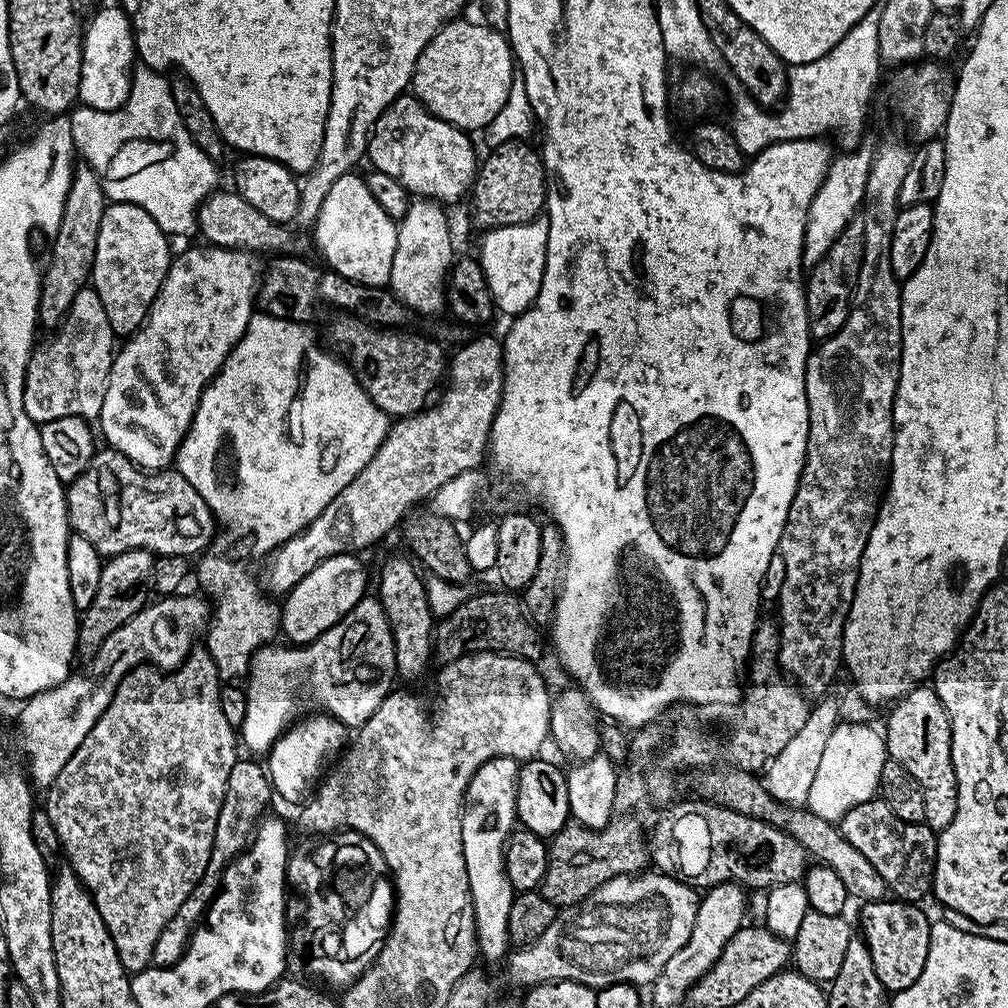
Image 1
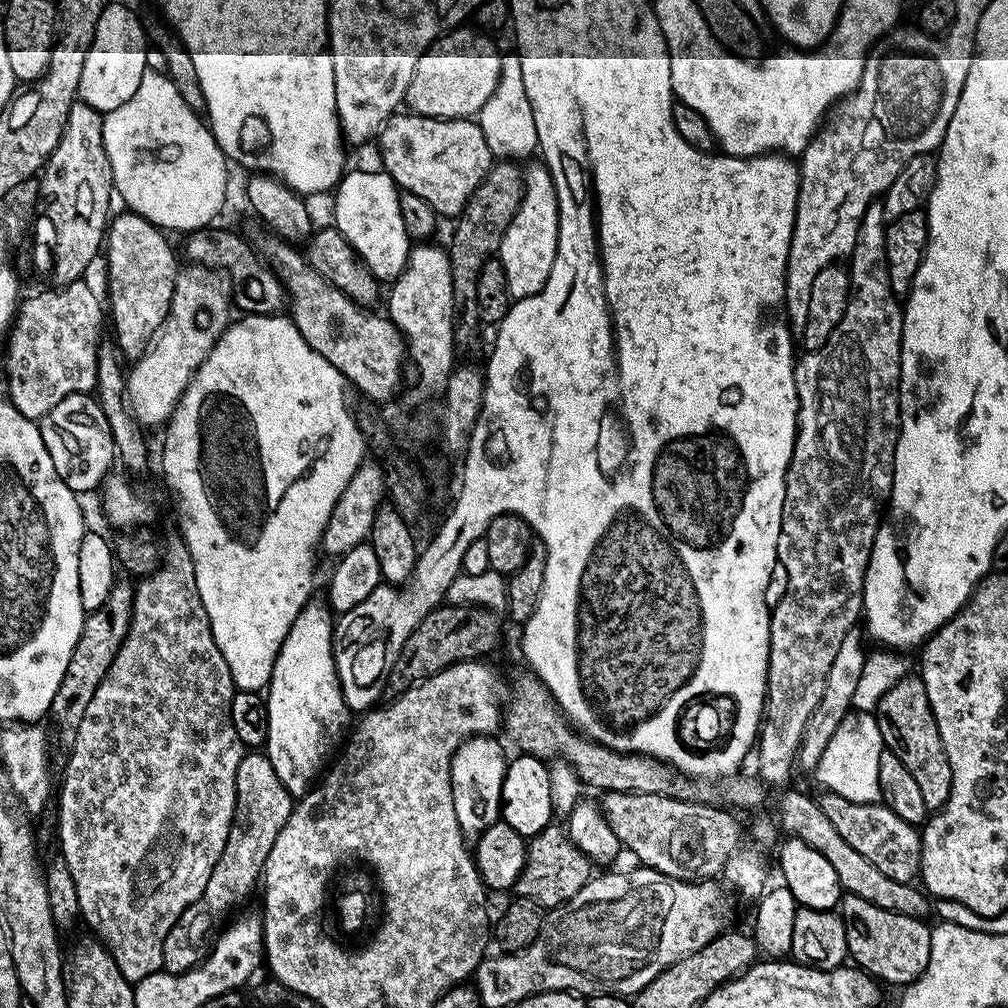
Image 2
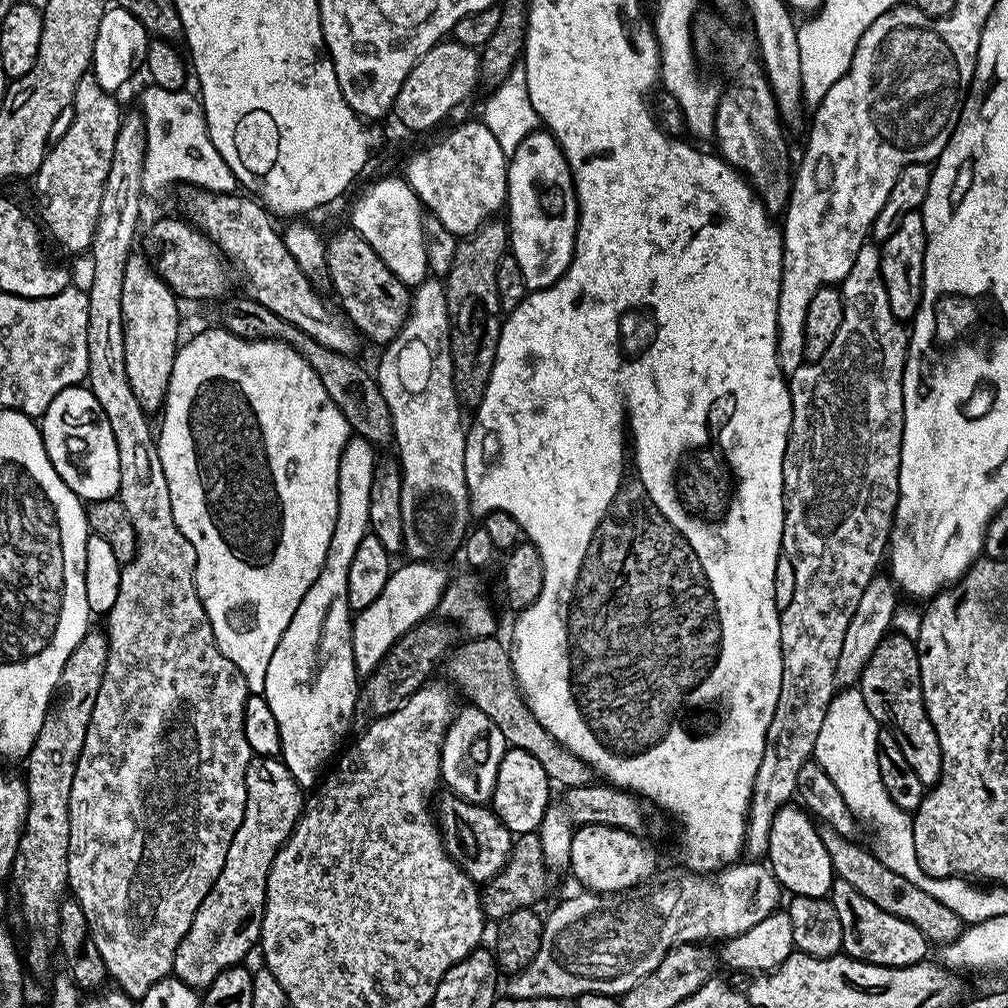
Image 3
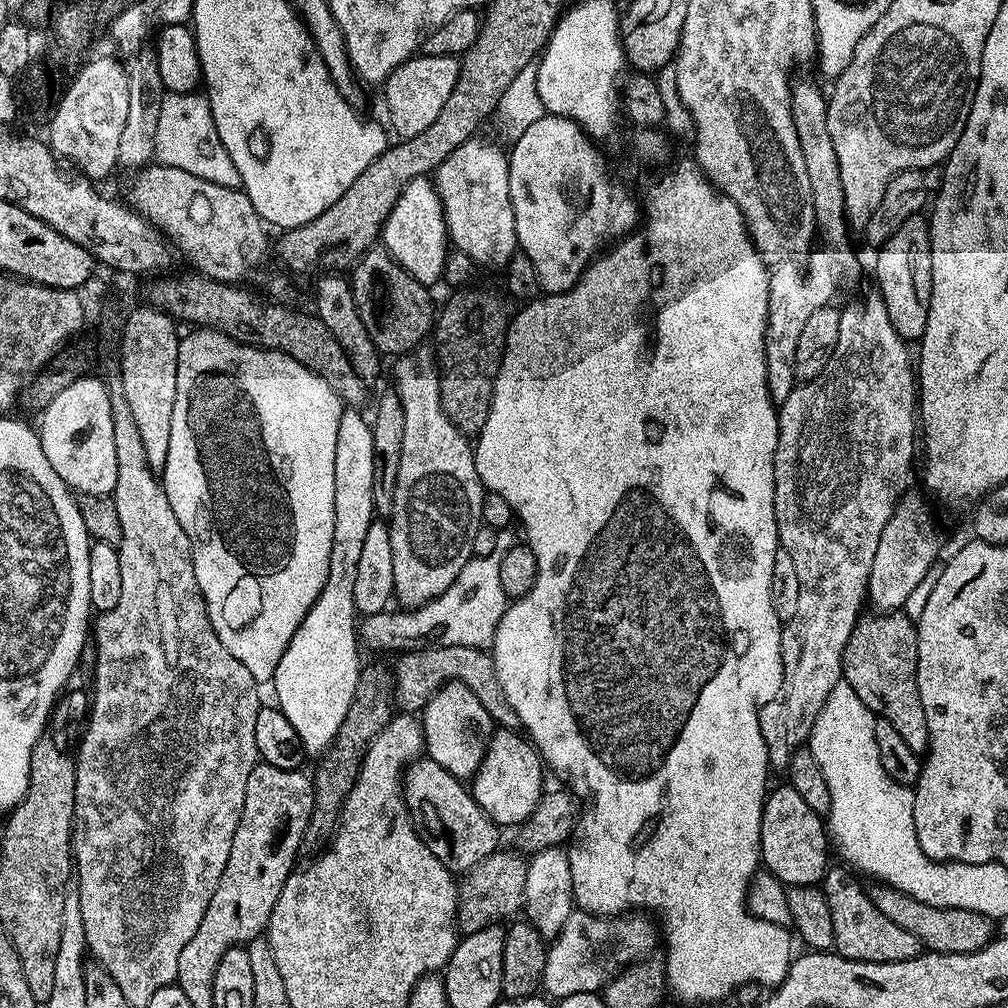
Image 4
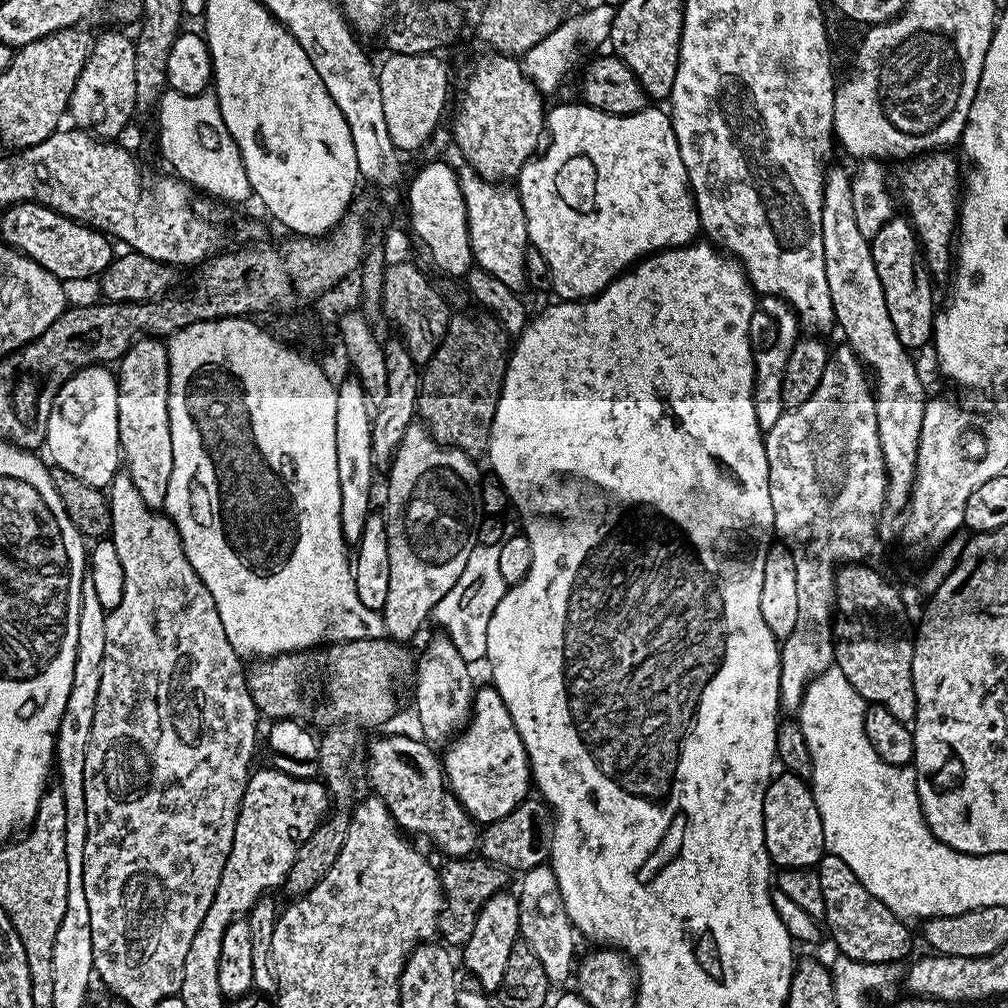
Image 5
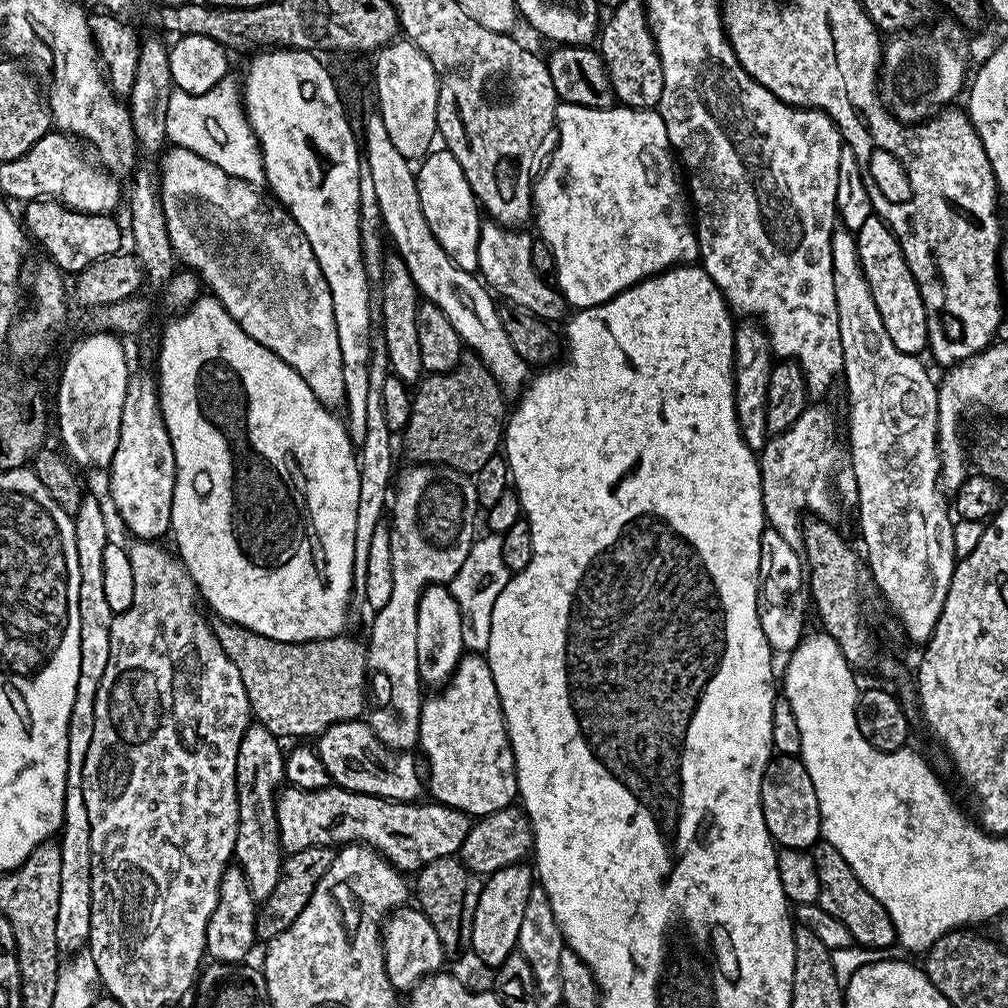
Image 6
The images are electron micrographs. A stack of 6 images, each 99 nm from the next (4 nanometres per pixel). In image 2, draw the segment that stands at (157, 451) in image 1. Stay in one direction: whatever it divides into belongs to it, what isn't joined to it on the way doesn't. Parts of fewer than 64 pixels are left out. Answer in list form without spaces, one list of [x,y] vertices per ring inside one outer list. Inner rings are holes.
[[[199,266],[187,267],[181,267],[176,273],[168,317],[156,333],[154,343],[126,372],[126,403],[137,424],[145,429],[155,424],[167,425],[172,419],[172,411],[178,406],[192,375],[202,366],[230,320],[230,296],[227,291],[220,292],[216,285],[217,273]]]

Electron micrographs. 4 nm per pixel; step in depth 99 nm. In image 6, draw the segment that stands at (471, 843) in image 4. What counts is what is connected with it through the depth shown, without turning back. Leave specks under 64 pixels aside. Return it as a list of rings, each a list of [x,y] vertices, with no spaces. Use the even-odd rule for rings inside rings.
[[[363,719],[340,720],[321,732],[314,747],[331,783],[348,792],[361,792],[380,796],[393,802],[416,802],[425,795],[426,784],[422,779],[422,768],[408,750],[396,751],[388,748],[374,734],[374,730]]]

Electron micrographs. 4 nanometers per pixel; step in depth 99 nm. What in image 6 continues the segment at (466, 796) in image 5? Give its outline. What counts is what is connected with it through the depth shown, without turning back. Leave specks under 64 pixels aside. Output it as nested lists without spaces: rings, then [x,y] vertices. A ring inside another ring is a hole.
[[[465,654],[460,658],[460,664],[456,667],[452,677],[448,679],[448,683],[443,685],[442,690],[437,696],[432,696],[423,701],[420,706],[420,739],[418,748],[424,751],[424,756],[428,759],[428,768],[426,764],[426,788],[430,793],[433,801],[442,803],[448,808],[457,808],[459,812],[468,813],[469,817],[479,818],[489,816],[498,810],[509,807],[517,799],[516,790],[516,763],[512,757],[512,743],[508,740],[508,727],[504,725],[504,711],[500,705],[498,698],[498,690],[494,686],[494,674],[490,670],[487,659],[480,654]]]

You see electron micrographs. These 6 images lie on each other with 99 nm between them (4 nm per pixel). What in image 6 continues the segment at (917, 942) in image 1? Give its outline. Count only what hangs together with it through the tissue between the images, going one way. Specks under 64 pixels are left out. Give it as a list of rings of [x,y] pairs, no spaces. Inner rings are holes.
[[[823,842],[817,843],[811,849],[811,853],[814,866],[818,866],[818,886],[820,887],[818,903],[822,906],[822,910],[826,910],[826,914],[834,914],[834,918],[838,918],[838,922],[842,922],[842,926],[850,930],[853,941],[861,948],[891,949],[897,943],[894,922],[890,922],[890,914],[886,914],[882,902],[878,902],[878,898],[871,896],[862,886],[862,882],[858,882],[846,858],[842,858],[842,854],[834,850],[834,846]]]

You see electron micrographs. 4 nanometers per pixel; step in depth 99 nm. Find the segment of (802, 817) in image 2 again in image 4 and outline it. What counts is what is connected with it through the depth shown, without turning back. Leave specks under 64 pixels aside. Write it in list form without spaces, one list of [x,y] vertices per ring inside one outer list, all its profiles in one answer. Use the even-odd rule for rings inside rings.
[[[879,882],[869,885],[866,891],[874,906],[878,906],[878,910],[882,910],[882,914],[886,914],[890,922],[902,926],[902,930],[906,930],[906,934],[910,934],[917,945],[923,946],[929,952],[970,954],[982,950],[994,939],[994,920],[991,916],[983,916],[974,910],[930,906],[926,902],[918,902],[902,890],[890,888]]]

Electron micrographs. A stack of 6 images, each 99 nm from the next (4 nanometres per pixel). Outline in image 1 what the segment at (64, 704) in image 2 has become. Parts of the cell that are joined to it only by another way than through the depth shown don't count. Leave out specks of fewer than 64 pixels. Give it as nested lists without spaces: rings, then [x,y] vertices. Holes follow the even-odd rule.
[[[145,548],[123,552],[117,556],[110,556],[104,560],[102,578],[98,582],[98,594],[94,594],[94,602],[83,609],[76,629],[76,656],[91,658],[96,651],[134,614],[138,614],[149,603],[150,589],[153,587],[153,553]]]

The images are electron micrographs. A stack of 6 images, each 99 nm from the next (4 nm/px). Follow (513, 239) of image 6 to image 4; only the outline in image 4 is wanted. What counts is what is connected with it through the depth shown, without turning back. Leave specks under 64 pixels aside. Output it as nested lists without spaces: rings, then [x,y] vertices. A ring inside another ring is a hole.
[[[473,138],[462,142],[458,150],[451,152],[436,168],[434,183],[436,193],[444,207],[444,221],[448,226],[448,238],[453,249],[466,253],[477,265],[489,264],[496,270],[503,269],[508,259],[518,250],[516,243],[516,223],[514,206],[510,198],[510,174],[508,173],[508,156],[496,144],[488,140]]]

